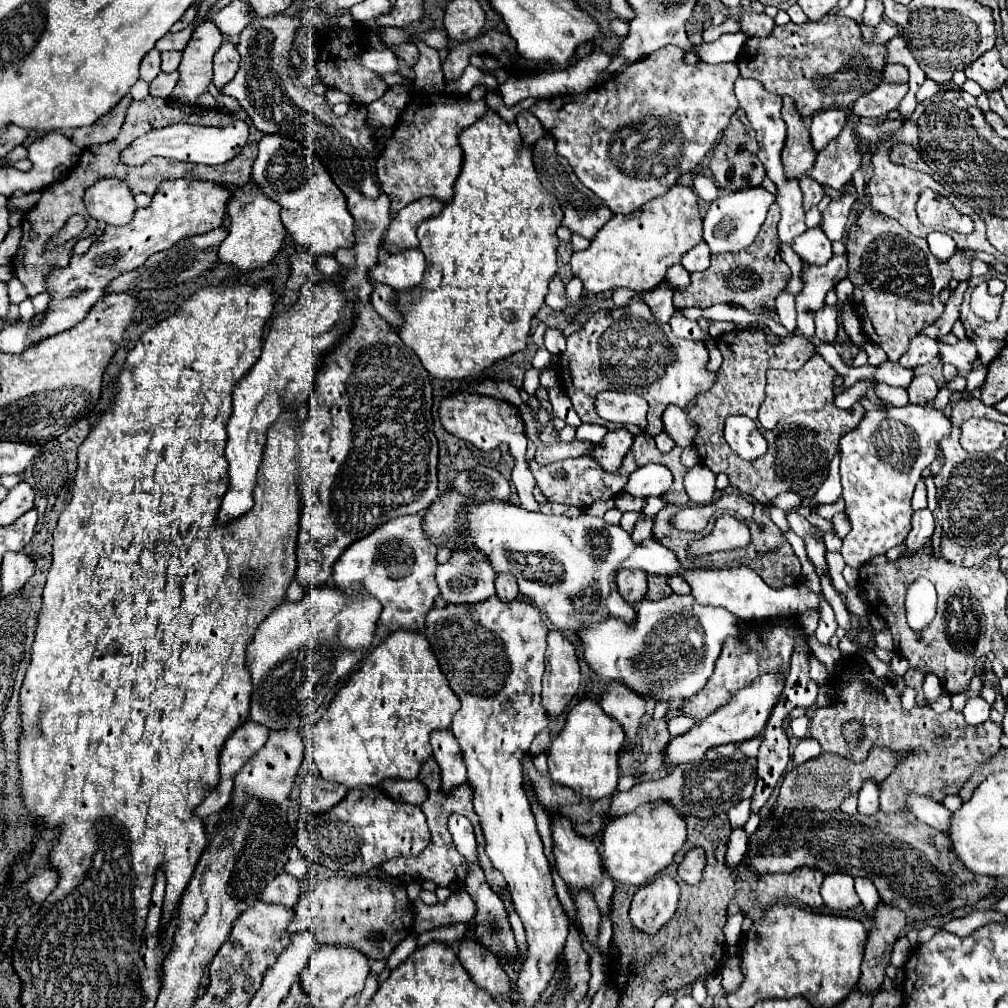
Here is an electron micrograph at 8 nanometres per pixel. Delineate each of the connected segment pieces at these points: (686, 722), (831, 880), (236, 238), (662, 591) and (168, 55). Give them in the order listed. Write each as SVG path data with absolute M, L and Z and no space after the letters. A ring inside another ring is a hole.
M674 717L672 721L668 721L668 731L674 737L674 735L682 735L682 731L690 729L692 725L696 725L696 721L690 717Z
M844 873L826 875L820 893L824 905L832 911L852 911L860 905L860 899L854 891L854 879Z
M248 183L246 189L236 191L234 197L230 199L228 215L230 215L230 229L228 229L230 233L220 245L220 253L218 253L220 261L230 265L238 273L248 273L270 265L278 255L286 237L286 229L282 227L282 221L280 221L278 203L264 199L262 191L258 191L254 183Z
M648 575L648 599L650 601L660 601L664 597L668 597L672 591L668 591L668 583L666 577L652 577Z
M166 51L162 53L162 71L172 73L180 65L180 53L178 51Z

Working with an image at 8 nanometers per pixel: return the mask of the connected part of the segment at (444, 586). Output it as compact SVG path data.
M458 547L452 551L452 557L444 565L438 565L436 569L436 583L446 603L478 603L482 599L492 597L496 593L494 579L496 573L492 569L492 563L480 549Z

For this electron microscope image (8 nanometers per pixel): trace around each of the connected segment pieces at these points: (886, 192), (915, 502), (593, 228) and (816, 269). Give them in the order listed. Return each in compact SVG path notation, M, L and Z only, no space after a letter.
M891 140L878 143L876 153L872 153L871 161L874 167L874 173L868 183L870 207L874 209L874 211L878 211L878 213L884 213L884 215L896 219L896 221L898 221L902 227L906 227L912 235L916 235L916 237L926 237L926 235L928 235L928 227L918 221L915 209L920 191L922 191L920 185L940 185L940 183L936 183L936 181L934 181L930 175L926 175L926 173L912 171L912 169L908 169L908 167L902 167L902 165L896 165L896 163L890 161L889 148L891 144Z
M920 481L916 491L914 491L914 497L912 497L912 509L916 511L916 509L922 509L922 507L926 507L926 485Z
M544 135L542 139L538 139L534 143L532 153L534 153L534 167L536 167L538 177L552 191L552 195L558 199L558 203L562 207L562 213L564 213L562 225L568 227L572 233L578 233L592 241L592 237L602 227L602 223L606 223L606 219L610 219L610 215L612 215L610 209L606 209L606 205L602 205L602 201L576 179L576 175L572 173L572 167L566 163L566 159L556 155L554 139L550 135Z
M832 257L826 265L802 267L802 291L796 295L798 311L798 333L804 337L814 337L814 311L824 307L826 293L848 273L846 257Z

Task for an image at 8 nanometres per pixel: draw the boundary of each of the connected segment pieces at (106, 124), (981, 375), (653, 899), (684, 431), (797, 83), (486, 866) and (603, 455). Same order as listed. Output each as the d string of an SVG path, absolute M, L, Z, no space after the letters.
M126 95L112 111L108 111L96 123L82 127L82 129L74 129L72 143L80 145L80 147L90 147L94 143L108 143L108 139L114 139L114 135L118 135L118 131L124 123L124 113L126 113L130 101L132 101L132 97Z
M981 365L966 377L967 387L970 391L973 391L974 389L980 387L984 383L987 371L987 366Z
M666 875L640 887L632 899L632 925L646 935L656 935L674 915L676 891L680 891L678 883Z
M668 405L666 411L662 413L662 425L664 425L664 433L678 445L678 447L688 447L692 445L692 439L696 435L696 427L690 419L686 419L686 411L676 407L676 405Z
M826 15L820 21L808 21L804 25L796 25L792 21L788 25L776 25L768 37L748 39L736 63L742 77L760 81L766 91L772 91L776 95L790 95L796 101L796 109L800 111L800 115L808 117L828 107L848 109L858 97L878 87L886 79L886 55L888 43L868 45L862 39L862 31L854 19Z
M478 843L478 865L482 867L482 871L484 871L484 877L486 877L486 881L488 881L488 885L494 889L494 891L502 891L504 887L506 887L506 881L504 881L504 877L502 877L502 873L490 863L490 859L486 857L486 853L484 853L484 845L480 845Z
M626 427L608 431L604 441L592 451L592 457L598 459L598 463L602 463L604 469L616 471L622 463L622 457L626 455L626 451L632 447L632 439L634 439L634 435Z

